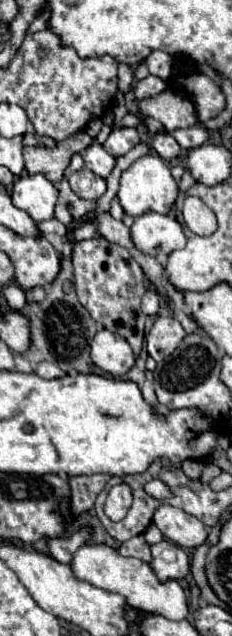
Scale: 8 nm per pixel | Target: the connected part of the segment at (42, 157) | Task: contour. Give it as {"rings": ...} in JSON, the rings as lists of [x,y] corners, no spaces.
{"rings":[[[78,131],[58,143],[56,147],[36,145],[36,147],[24,147],[24,163],[30,175],[42,173],[48,181],[58,183],[64,177],[66,167],[70,165],[70,159],[74,153],[84,151],[94,139],[86,131]]]}

